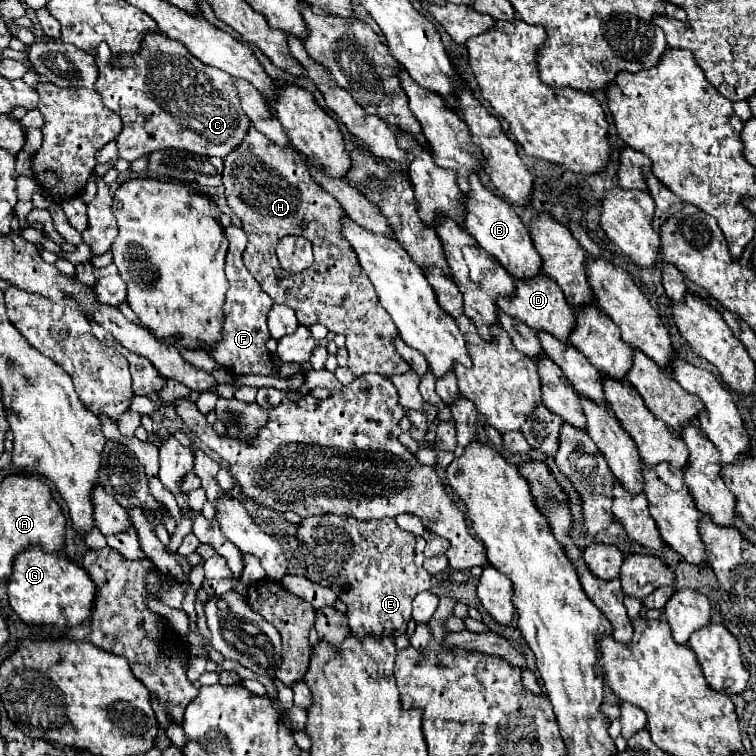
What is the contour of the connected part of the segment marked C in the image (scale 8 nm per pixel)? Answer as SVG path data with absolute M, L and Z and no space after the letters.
M146 33L140 43L140 51L134 55L114 55L106 43L100 43L96 47L94 61L98 67L94 89L100 93L104 105L118 113L122 119L122 131L116 137L116 143L118 155L126 161L134 161L160 149L178 149L224 159L226 153L230 153L230 149L234 149L244 139L246 129L250 127L250 119L240 107L232 77L194 59L194 55L190 55L190 51L182 43L162 33Z

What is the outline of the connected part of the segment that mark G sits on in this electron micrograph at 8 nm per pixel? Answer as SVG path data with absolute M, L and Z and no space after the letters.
M30 547L14 559L14 573L8 581L8 599L14 613L30 627L54 625L64 629L84 625L94 611L96 597L98 587L92 577L66 557Z

